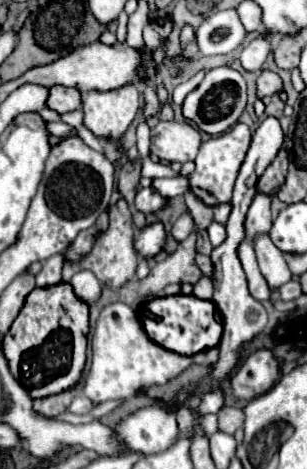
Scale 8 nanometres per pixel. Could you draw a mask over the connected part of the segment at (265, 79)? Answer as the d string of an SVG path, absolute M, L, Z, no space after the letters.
M263 71L257 79L257 99L263 99L263 97L271 97L275 95L279 89L283 87L283 81L277 73L273 71Z

